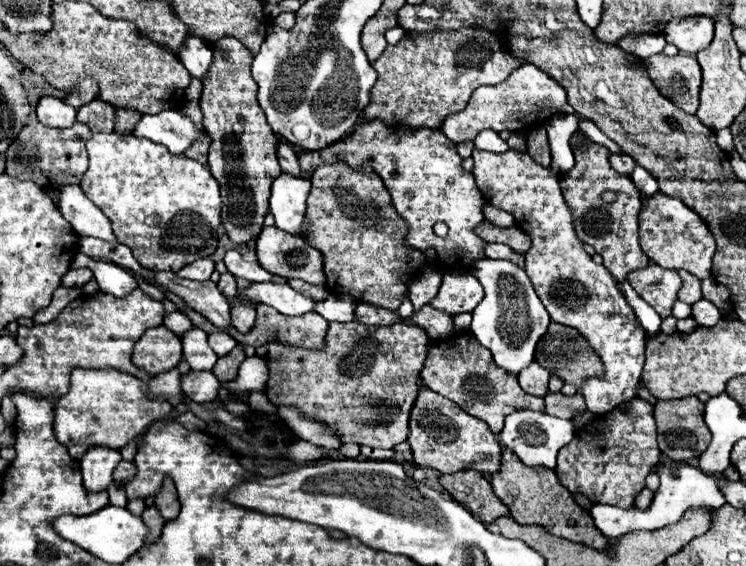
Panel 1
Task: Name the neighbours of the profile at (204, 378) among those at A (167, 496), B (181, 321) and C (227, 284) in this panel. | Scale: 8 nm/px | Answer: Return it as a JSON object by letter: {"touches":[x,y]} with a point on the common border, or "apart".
{"A":"apart","B":"apart","C":"apart"}

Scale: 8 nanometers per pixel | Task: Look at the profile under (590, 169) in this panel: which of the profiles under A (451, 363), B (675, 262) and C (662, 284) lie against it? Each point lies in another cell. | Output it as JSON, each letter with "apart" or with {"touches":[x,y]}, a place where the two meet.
{"A":"apart","B":{"touches":[638,232]},"C":{"touches":[636,269]}}

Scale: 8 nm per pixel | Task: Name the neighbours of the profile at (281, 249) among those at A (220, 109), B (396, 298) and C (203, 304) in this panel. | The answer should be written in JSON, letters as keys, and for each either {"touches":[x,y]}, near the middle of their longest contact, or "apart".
{"A":{"touches":[257,235]},"B":{"touches":[322,257]},"C":"apart"}

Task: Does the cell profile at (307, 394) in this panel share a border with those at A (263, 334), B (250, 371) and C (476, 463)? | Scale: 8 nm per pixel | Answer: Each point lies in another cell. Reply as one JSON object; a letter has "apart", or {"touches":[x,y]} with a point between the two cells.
{"A":{"touches":[299,345]},"B":{"touches":[268,372]},"C":{"touches":[410,412]}}

